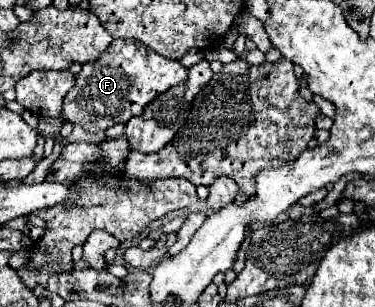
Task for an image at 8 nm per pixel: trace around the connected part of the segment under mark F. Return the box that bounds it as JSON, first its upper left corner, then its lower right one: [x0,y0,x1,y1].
[61,40,189,134]

